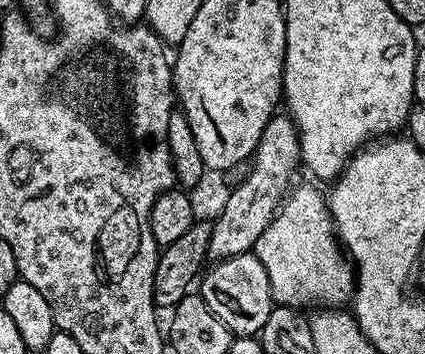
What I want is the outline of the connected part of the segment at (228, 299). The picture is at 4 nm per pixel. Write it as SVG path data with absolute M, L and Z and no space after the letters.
M243 252L225 260L217 260L203 273L198 294L210 310L236 336L256 336L266 326L274 301L266 266L252 252Z

